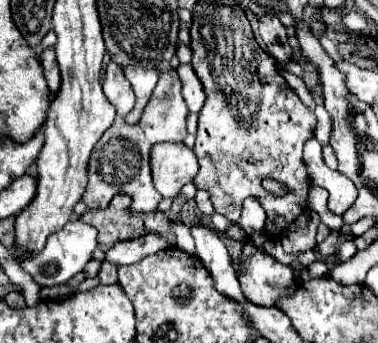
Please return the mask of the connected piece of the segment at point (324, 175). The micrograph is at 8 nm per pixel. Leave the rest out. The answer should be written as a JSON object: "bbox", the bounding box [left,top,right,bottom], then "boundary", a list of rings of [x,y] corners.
{"bbox":[304,138,356,214],"boundary":[[[310,138],[304,148],[304,160],[312,184],[328,190],[328,208],[334,214],[344,214],[356,200],[356,186],[338,170],[330,170],[322,158],[322,146],[316,138]]]}

